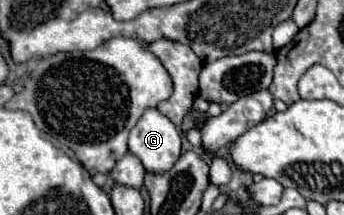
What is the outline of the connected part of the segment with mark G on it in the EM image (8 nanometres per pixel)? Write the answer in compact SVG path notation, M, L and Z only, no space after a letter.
M147 109L129 133L129 151L143 163L147 173L167 173L181 155L177 127L157 109Z

